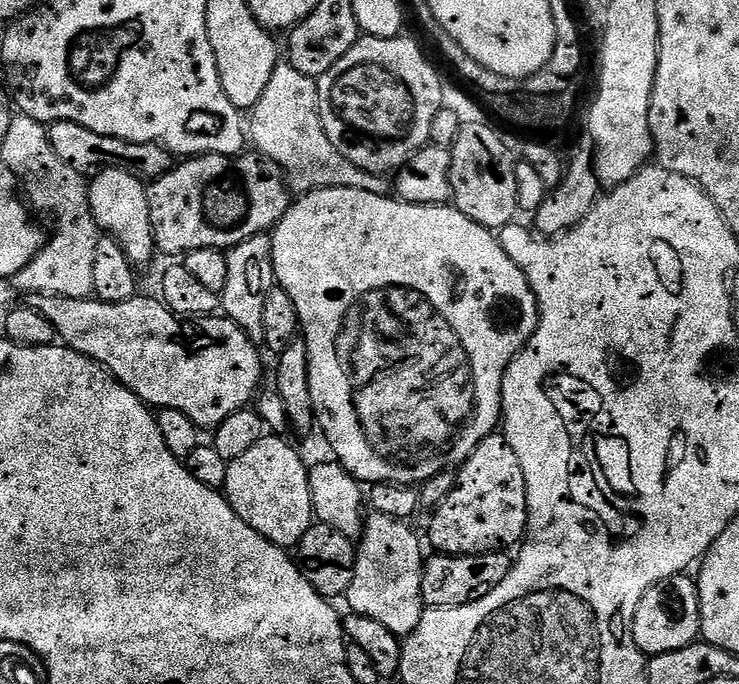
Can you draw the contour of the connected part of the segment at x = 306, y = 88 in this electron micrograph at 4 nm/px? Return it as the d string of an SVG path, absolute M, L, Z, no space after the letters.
M287 62L277 63L274 74L270 74L270 82L266 85L266 91L262 94L262 98L258 98L255 108L251 109L252 124L250 120L250 140L254 145L255 151L262 156L269 156L279 168L284 169L287 179L290 181L293 189L297 188L297 193L316 192L319 188L349 188L350 190L366 190L370 194L378 194L379 196L387 196L390 192L390 180L387 175L367 172L361 168L356 168L354 162L350 162L341 154L338 149L332 145L330 138L326 138L326 130L322 126L322 118L320 117L320 103L318 102L318 90L316 89L316 80L311 76L302 74L299 70L294 70L294 66Z

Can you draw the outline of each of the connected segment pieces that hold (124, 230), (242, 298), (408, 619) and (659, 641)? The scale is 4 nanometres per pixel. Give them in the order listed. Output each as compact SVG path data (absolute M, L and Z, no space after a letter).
M101 168L91 177L88 186L88 197L90 198L90 210L96 219L96 225L100 227L101 233L114 237L118 244L127 252L132 264L143 266L152 260L152 255L157 255L158 249L154 230L152 229L152 219L150 218L150 202L148 201L148 188L145 181L130 174L126 170L117 168Z
M271 235L255 236L238 246L227 249L228 271L226 273L226 290L219 293L222 312L239 326L253 342L263 341L262 313L266 307L266 294L277 287L272 261Z
M369 511L364 517L364 530L356 544L356 565L354 566L354 582L350 582L350 590L346 601L353 613L366 618L374 618L374 622L382 622L386 630L398 637L409 636L416 629L426 607L422 598L422 574L426 552L420 549L420 540L412 529L411 523L390 518L386 514Z
M691 575L672 576L655 584L638 602L638 610L632 623L632 637L645 657L666 654L670 650L682 650L697 643L700 636L700 599L696 581Z

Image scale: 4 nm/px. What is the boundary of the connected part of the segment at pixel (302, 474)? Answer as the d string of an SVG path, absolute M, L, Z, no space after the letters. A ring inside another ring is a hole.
M266 434L242 458L228 461L226 482L222 495L228 505L258 534L280 548L292 550L299 545L306 530L314 523L310 482L308 481L309 465L284 441L280 434Z

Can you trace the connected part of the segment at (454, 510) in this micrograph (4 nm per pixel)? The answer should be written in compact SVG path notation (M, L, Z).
M493 434L474 450L474 454L470 454L470 458L465 464L461 464L455 473L456 484L450 490L450 494L441 504L431 513L432 521L428 524L428 536L432 539L432 544L437 553L445 556L478 556L482 552L499 552L501 550L511 549L511 544L519 545L525 539L528 531L528 495L526 494L526 478L522 474L522 466L518 463L518 454L514 454L514 450L509 446L508 440L503 434Z

